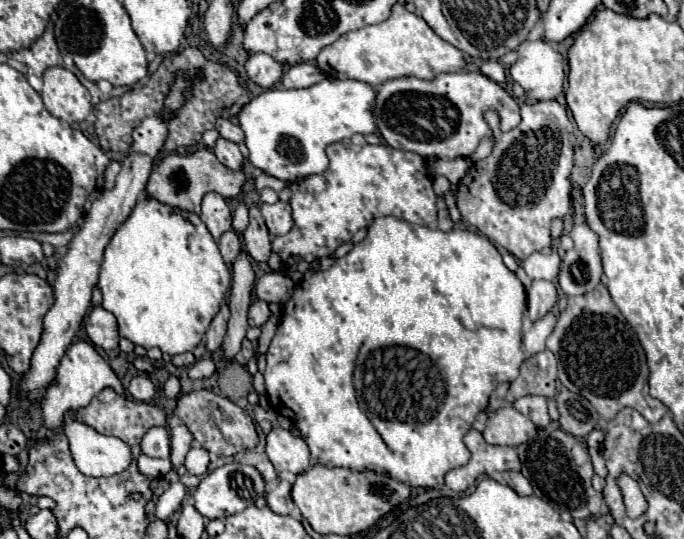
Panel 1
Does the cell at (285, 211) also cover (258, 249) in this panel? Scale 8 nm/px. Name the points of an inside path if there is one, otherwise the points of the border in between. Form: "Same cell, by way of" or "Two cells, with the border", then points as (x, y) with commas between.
Two cells, with the border (259, 204), (260, 212), (262, 213), (263, 219), (272, 238)

